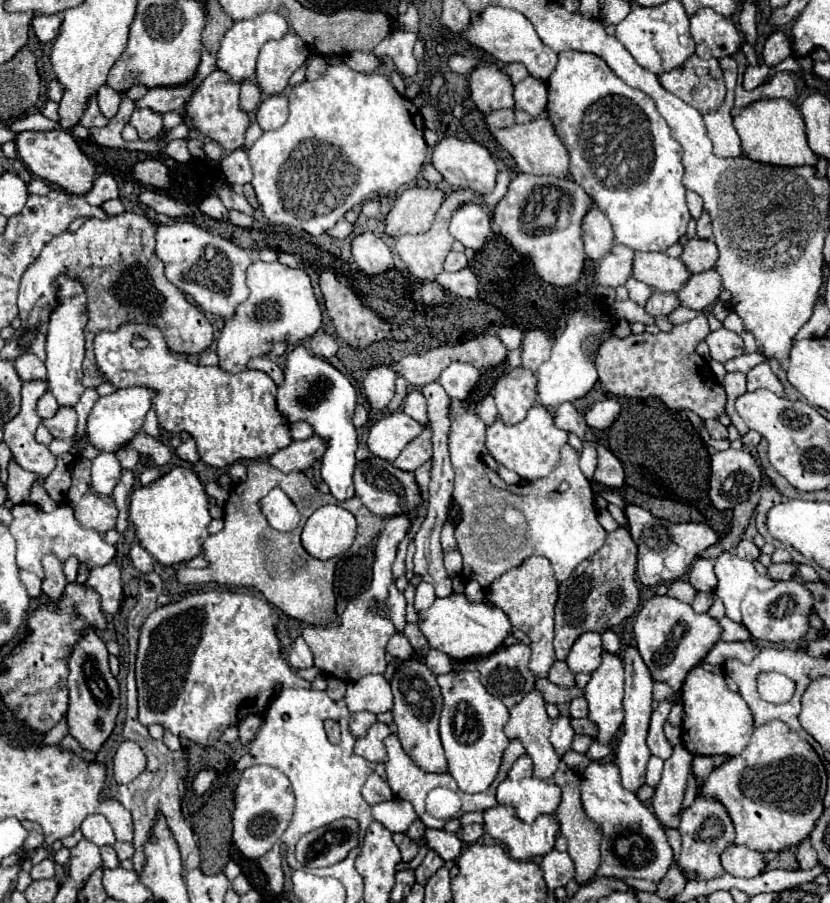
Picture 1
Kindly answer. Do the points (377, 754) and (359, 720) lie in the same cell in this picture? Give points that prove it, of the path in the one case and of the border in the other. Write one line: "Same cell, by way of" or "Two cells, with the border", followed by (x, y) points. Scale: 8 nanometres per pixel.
Two cells, with the border (356, 739), (365, 736), (368, 733), (368, 730), (372, 727), (372, 724), (374, 724), (374, 722), (377, 721)

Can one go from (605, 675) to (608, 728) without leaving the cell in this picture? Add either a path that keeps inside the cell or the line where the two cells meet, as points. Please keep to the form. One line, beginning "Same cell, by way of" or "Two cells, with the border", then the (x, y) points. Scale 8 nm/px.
Same cell, by way of (605, 719), (612, 723)

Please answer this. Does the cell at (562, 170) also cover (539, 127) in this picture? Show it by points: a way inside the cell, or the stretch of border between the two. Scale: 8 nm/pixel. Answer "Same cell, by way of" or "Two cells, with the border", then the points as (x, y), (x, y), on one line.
Same cell, by way of (543, 149)

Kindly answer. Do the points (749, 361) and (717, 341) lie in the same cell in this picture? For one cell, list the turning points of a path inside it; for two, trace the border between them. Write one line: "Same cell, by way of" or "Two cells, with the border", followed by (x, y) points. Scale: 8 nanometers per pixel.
Two cells, with the border (724, 364), (728, 362), (728, 360), (736, 359), (738, 356), (742, 356), (742, 354), (745, 353)

